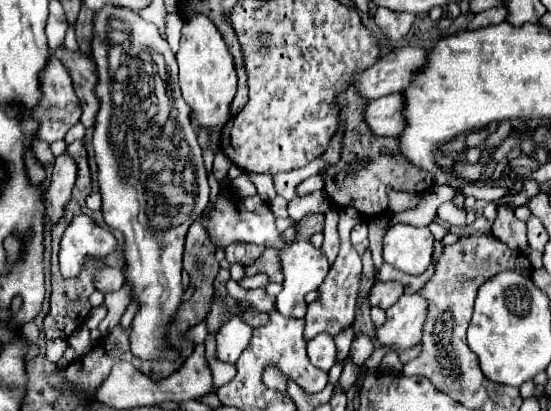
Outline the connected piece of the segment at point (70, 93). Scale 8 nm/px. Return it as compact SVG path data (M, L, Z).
M50 51L50 59L46 59L46 71L42 71L42 99L38 101L38 107L34 107L34 119L38 119L38 131L36 137L44 139L48 143L64 139L66 131L80 121L82 109L78 103L78 97L72 89L72 79L66 67L62 67L62 61Z

